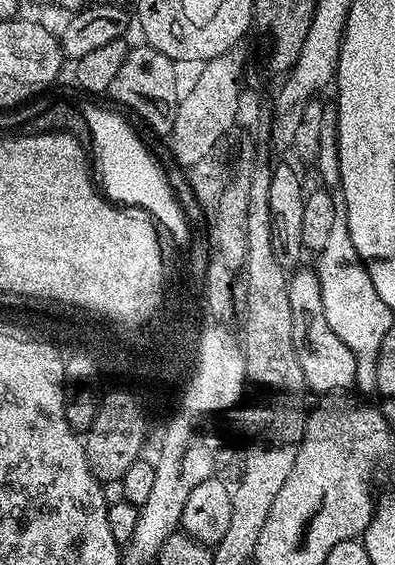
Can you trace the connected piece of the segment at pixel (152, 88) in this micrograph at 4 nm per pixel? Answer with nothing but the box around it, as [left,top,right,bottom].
[107,44,179,136]

